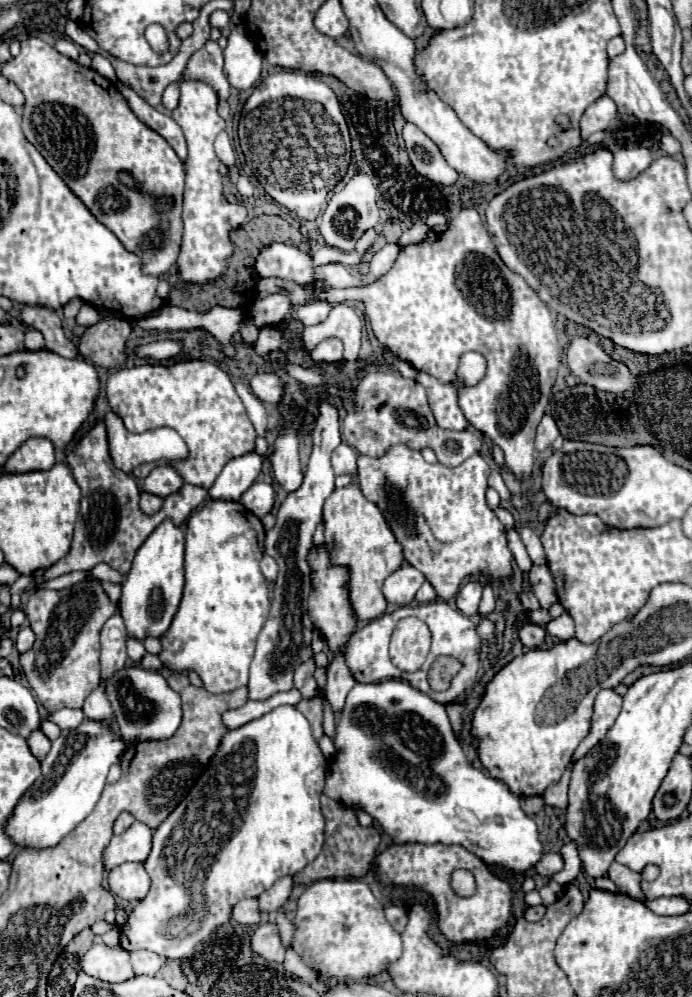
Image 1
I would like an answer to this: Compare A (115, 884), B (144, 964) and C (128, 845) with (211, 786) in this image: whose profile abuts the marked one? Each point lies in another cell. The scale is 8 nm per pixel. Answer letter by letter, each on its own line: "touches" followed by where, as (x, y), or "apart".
A: touches (150, 883)
B: touches (149, 951)
C: touches (151, 846)

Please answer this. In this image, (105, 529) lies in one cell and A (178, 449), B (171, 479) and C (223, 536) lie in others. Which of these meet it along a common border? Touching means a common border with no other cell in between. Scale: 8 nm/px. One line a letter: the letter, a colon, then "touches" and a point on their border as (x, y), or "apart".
A: touches (109, 452)
B: touches (175, 492)
C: touches (196, 509)

